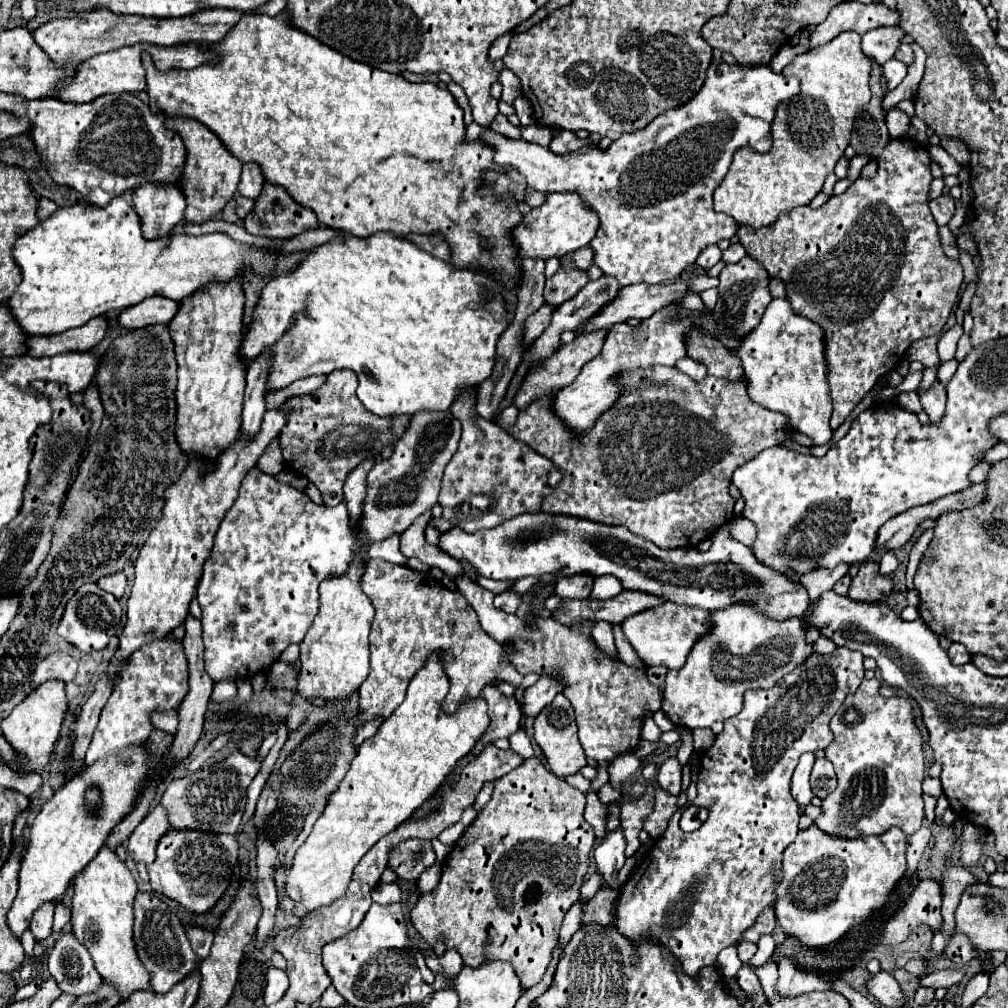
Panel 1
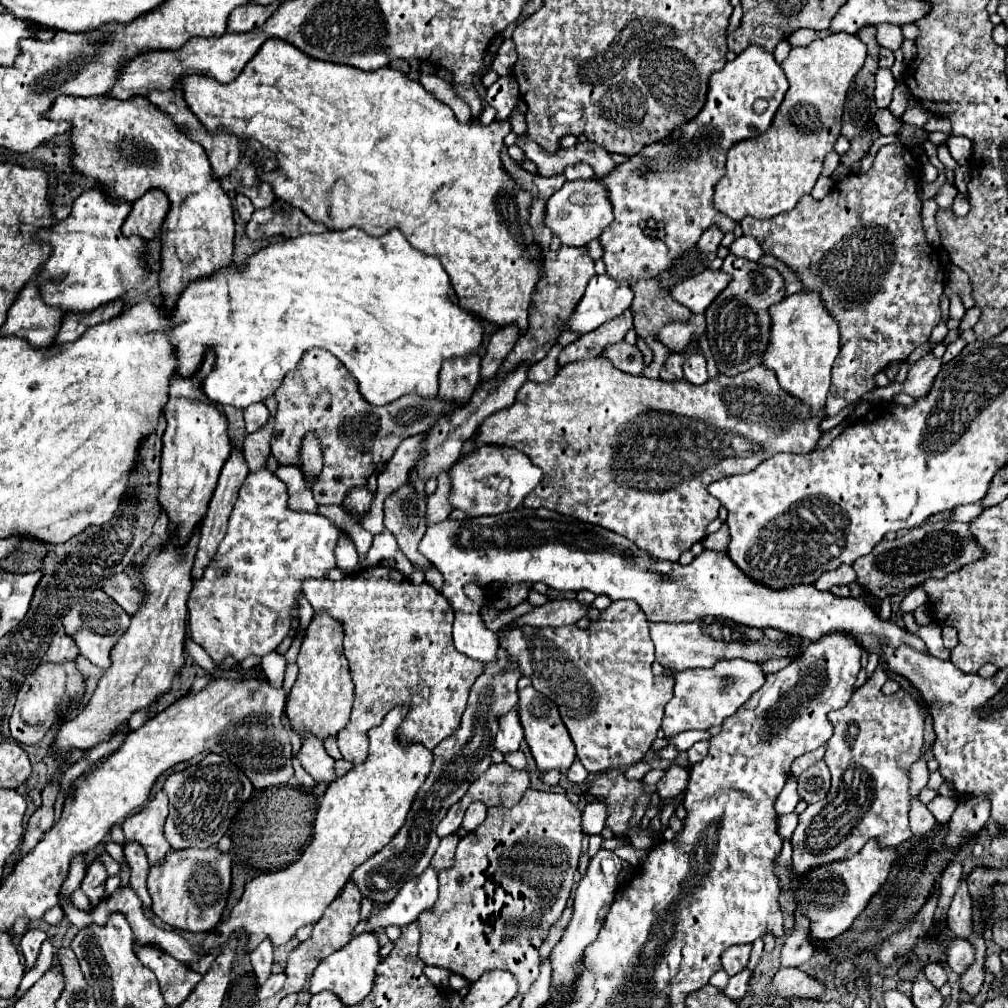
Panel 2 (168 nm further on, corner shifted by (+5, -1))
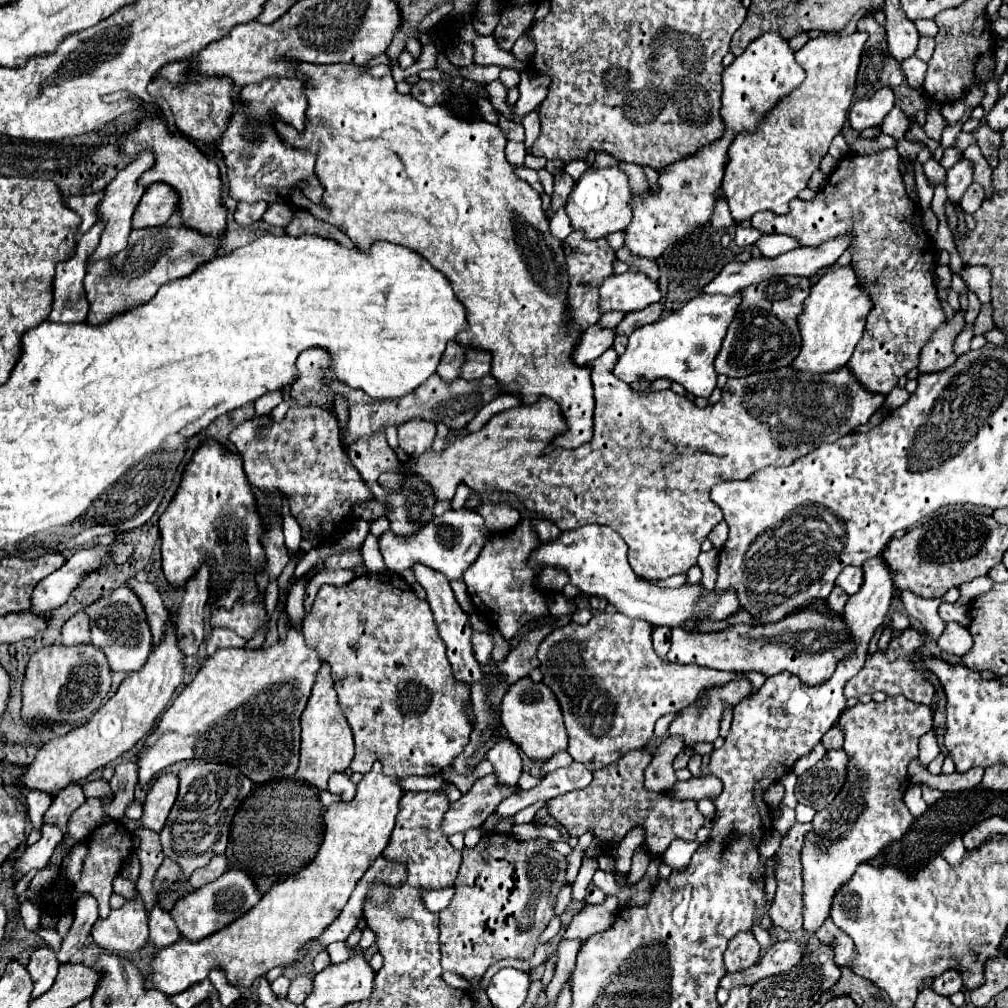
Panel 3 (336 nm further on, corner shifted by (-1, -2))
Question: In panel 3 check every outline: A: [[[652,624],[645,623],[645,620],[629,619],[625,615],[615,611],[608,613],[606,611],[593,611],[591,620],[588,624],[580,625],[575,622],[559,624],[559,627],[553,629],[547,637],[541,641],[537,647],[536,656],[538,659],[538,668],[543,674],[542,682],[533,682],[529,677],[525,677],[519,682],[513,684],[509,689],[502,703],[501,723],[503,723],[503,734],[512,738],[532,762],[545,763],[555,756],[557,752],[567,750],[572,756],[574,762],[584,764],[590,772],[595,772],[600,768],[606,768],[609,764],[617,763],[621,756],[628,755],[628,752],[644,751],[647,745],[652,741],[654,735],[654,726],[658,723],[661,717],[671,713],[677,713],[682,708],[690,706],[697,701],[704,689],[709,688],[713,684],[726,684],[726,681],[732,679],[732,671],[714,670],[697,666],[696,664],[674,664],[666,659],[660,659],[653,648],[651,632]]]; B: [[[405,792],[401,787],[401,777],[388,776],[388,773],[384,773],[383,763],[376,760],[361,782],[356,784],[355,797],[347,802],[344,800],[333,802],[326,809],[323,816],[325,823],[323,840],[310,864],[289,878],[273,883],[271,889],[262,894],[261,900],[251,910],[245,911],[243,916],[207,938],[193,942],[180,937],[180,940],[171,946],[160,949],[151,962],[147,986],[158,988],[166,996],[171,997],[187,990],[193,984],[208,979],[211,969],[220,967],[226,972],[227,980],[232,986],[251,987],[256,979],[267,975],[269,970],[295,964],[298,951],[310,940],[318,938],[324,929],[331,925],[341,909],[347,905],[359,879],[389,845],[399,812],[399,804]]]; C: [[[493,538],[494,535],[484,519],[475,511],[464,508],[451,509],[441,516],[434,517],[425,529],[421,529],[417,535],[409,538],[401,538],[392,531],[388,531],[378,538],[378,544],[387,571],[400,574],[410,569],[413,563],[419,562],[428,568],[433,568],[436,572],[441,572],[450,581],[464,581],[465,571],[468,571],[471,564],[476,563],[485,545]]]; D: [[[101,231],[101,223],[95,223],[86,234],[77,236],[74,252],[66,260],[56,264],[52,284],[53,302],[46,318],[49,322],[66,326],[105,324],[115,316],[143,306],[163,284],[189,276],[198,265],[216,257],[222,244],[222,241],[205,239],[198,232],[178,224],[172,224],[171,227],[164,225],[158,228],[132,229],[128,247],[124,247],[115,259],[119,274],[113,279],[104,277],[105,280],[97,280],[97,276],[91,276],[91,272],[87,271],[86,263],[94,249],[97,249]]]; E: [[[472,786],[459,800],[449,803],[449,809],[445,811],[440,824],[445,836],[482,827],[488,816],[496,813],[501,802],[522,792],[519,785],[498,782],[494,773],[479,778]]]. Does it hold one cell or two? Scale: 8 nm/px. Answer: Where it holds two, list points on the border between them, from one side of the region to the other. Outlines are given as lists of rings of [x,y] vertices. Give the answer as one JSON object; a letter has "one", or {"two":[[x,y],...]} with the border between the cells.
{"A":{"two":[[543,681],[556,698],[561,710],[568,737],[567,749]]},"B":"one","C":"one","D":{"two":[[87,271],[83,278],[84,296],[88,302],[86,322]]},"E":"one"}

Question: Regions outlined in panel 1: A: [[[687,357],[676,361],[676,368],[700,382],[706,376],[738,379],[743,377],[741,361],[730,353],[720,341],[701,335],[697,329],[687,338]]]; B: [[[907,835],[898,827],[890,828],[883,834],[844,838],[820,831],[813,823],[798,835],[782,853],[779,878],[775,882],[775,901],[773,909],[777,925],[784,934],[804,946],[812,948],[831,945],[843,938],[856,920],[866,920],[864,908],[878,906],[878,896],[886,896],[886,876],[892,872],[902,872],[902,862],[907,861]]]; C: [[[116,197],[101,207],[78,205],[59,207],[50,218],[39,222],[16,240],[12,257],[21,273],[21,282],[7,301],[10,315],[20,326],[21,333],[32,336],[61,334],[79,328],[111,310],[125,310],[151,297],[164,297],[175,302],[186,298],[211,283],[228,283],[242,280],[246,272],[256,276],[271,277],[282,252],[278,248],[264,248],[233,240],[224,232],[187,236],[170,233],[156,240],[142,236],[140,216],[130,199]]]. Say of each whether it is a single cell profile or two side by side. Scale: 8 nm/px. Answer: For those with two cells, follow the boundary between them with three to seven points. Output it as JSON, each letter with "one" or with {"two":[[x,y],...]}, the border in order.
{"A":{"two":[[687,357],[702,364],[706,368],[707,375]]},"B":"one","C":"one"}

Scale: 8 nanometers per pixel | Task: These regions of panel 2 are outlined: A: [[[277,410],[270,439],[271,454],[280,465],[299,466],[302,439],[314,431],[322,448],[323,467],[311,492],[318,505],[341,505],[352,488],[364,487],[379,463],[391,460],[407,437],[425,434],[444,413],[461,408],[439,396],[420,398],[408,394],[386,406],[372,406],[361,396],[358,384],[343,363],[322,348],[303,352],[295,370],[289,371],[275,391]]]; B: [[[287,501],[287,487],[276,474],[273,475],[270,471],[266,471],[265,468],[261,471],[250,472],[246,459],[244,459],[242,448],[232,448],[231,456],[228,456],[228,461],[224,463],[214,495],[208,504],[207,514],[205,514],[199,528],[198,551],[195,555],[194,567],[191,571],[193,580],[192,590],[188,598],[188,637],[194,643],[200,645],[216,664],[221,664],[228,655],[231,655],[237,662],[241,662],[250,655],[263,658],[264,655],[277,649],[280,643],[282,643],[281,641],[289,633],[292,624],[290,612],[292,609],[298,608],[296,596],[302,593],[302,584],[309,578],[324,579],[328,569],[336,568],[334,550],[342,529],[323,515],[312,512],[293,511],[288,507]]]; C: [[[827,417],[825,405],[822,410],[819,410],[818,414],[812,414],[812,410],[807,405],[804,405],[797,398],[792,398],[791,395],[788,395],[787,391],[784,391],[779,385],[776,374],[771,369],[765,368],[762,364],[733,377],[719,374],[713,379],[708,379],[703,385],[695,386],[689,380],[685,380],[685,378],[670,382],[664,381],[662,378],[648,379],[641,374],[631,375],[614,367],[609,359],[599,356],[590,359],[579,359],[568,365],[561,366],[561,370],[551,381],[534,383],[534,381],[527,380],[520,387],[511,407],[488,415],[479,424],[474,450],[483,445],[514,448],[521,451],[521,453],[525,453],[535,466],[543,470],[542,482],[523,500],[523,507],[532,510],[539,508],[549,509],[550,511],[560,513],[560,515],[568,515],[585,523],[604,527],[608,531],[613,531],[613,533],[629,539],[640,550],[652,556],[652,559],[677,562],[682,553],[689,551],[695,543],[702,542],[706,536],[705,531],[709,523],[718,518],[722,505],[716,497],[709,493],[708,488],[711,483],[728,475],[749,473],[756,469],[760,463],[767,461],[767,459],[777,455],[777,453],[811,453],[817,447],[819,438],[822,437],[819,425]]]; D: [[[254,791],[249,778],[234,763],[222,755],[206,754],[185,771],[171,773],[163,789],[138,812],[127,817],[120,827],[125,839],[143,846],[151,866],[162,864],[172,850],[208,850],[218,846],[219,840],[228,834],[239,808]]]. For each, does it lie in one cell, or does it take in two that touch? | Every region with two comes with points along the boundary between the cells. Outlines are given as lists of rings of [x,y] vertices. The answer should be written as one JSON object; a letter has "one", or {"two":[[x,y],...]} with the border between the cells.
{"A":"one","B":{"two":[[249,471],[238,489],[225,533],[216,551],[203,573],[193,581]]},"C":"one","D":{"two":[[163,789],[167,796],[167,814],[163,825],[163,834],[172,849]]}}

